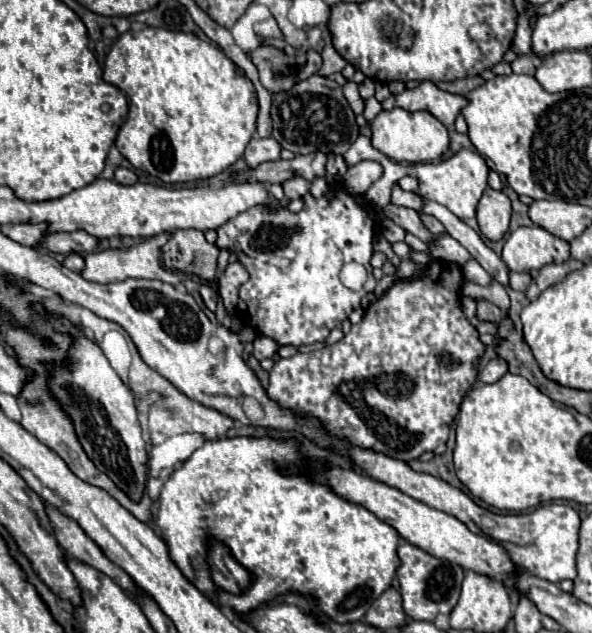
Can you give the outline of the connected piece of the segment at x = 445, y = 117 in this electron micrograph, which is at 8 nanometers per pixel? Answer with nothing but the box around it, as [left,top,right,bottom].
[392,81,466,125]

